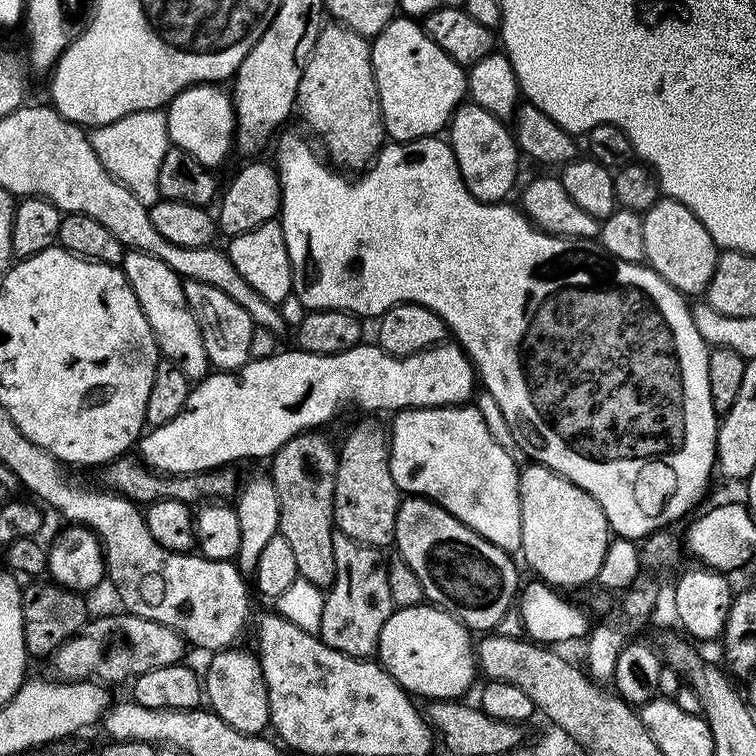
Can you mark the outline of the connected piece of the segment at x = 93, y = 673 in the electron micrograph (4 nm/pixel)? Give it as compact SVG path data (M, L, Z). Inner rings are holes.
M117 610L113 616L100 616L89 619L78 635L71 636L66 643L51 657L50 663L56 667L55 675L61 681L65 680L91 680L105 686L131 682L137 676L146 674L150 670L162 670L162 666L174 666L185 659L184 648L186 641L170 626L162 626L162 622L150 622L146 618L136 616L132 612Z

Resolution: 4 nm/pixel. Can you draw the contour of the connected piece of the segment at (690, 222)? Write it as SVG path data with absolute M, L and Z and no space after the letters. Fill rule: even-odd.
M667 198L657 200L651 210L643 213L643 218L647 267L653 268L667 284L683 292L685 297L696 298L692 296L699 292L700 295L707 293L710 278L714 278L718 249L706 226L702 226L702 222L698 222L696 215L686 210L686 206Z

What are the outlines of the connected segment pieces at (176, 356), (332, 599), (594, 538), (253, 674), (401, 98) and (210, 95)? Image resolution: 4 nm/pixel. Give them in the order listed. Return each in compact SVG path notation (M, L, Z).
M125 251L122 271L130 282L138 302L142 306L142 314L146 314L146 322L150 322L150 330L160 348L160 355L165 360L174 362L186 374L189 380L199 382L209 375L210 365L206 346L202 338L202 330L188 309L182 278L166 262L154 258L145 252Z
M333 531L336 577L327 589L322 610L319 637L335 652L367 660L377 655L382 626L392 617L393 607L388 581L388 560L379 548L359 544L345 532Z
M535 462L521 467L520 552L532 567L531 575L557 590L580 588L599 577L610 543L608 519L602 506L566 477Z
M240 646L223 649L211 657L208 669L202 672L202 692L209 700L211 711L222 722L234 726L247 736L261 735L269 727L268 687L262 674L260 657L255 651L243 652Z
M394 18L371 41L374 78L378 82L378 98L382 106L382 118L387 139L392 142L420 140L424 136L436 136L447 129L452 113L460 107L468 91L468 78L461 68L434 38L424 33L423 27L412 18Z
M215 83L194 84L183 88L167 105L168 138L175 147L186 150L186 154L194 154L198 162L207 168L219 169L219 164L234 148L234 129L236 127L236 111L232 109L232 97L223 87Z

